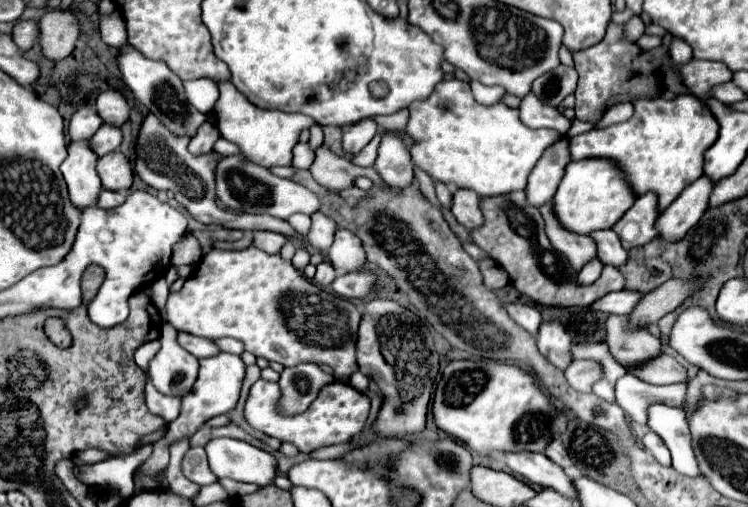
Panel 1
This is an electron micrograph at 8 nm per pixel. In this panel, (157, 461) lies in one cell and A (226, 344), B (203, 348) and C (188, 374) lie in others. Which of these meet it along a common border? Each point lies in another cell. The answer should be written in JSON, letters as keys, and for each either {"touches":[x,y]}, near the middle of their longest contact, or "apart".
{"A":{"touches":[229,352]},"B":{"touches":[209,356]},"C":{"touches":[195,380]}}

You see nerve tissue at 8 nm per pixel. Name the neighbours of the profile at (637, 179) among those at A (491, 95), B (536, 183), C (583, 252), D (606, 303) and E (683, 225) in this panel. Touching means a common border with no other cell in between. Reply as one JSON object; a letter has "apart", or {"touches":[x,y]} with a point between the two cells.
{"A":"apart","B":{"touches":[568,151]},"C":"apart","D":"apart","E":{"touches":[679,194]}}

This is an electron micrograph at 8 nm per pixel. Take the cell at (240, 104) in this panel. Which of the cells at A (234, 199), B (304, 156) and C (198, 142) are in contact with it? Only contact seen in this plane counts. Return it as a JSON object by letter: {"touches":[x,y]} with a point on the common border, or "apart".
{"A":{"touches":[253,162]},"B":{"touches":[292,153]},"C":{"touches":[216,128]}}

